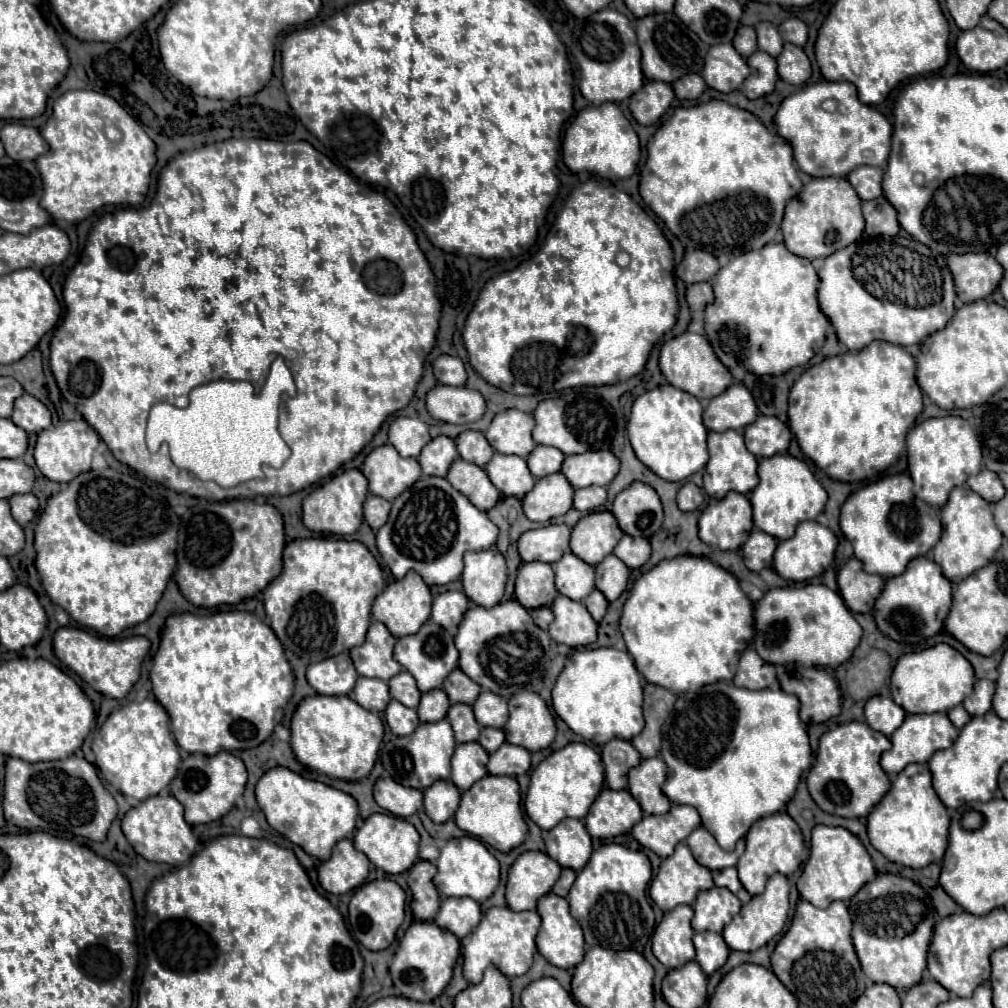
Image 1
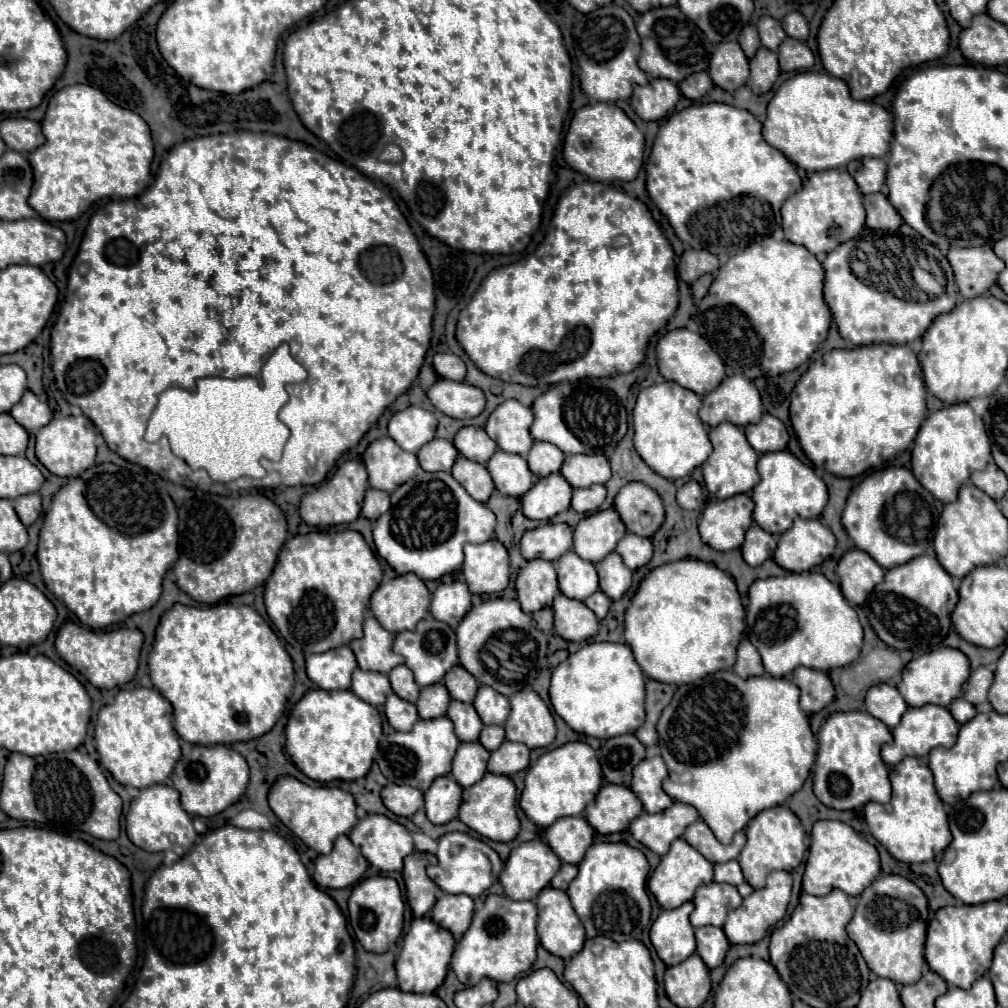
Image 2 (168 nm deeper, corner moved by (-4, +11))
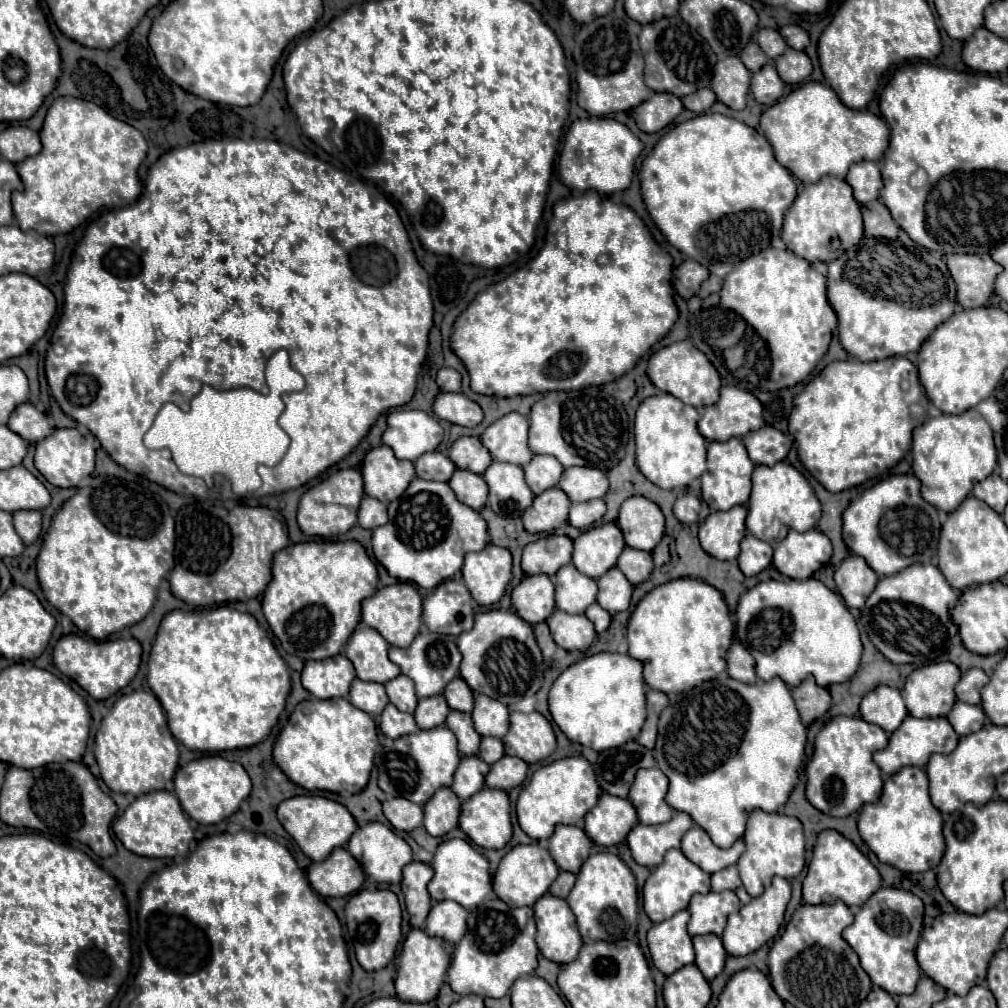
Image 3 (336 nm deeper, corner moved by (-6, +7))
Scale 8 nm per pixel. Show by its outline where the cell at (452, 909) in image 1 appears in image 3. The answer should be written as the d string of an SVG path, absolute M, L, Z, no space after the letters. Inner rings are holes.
M456 902L434 904L428 918L426 918L424 932L428 936L442 938L450 944L458 944L460 936L464 936L466 914L468 912L464 908L460 908L460 904L456 904Z

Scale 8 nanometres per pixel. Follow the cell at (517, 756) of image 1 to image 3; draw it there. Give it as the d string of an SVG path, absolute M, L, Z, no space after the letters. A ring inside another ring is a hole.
M504 756L496 764L492 764L490 774L486 776L486 788L508 792L524 782L526 770L528 770L528 764L524 764L524 760Z

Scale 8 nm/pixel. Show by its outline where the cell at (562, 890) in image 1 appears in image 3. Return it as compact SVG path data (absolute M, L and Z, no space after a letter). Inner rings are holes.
M560 872L558 878L554 880L554 884L550 886L550 894L552 894L552 896L558 896L558 898L566 898L568 892L572 890L574 882L576 882L576 876L574 876L574 874L570 874L570 872Z

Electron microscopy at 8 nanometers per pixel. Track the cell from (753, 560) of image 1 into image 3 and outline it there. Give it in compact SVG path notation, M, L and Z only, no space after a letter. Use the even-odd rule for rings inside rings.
M746 534L740 542L738 566L744 576L756 576L766 570L772 562L772 546L764 540L756 540L752 534Z

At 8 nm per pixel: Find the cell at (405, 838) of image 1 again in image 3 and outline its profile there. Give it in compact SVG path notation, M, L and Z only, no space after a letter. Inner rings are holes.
M370 822L358 828L348 842L348 852L360 862L364 872L378 884L398 884L402 880L402 868L412 862L410 846L380 822Z

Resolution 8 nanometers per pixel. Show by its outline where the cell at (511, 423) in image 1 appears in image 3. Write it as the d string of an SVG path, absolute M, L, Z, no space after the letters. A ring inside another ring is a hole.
M510 412L498 418L486 428L480 440L498 462L524 466L534 456L528 448L528 420L518 412Z

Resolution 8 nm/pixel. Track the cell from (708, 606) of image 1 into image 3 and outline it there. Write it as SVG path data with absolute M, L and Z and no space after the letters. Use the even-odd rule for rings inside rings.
M678 578L668 584L662 584L654 588L650 594L646 594L636 610L630 616L628 622L628 654L634 660L640 660L644 670L644 682L664 694L670 692L686 692L688 688L700 686L702 682L714 680L720 672L726 670L726 650L732 644L732 634L734 634L734 624L728 614L728 606L722 598L722 594L712 588L706 582L694 580L694 578Z

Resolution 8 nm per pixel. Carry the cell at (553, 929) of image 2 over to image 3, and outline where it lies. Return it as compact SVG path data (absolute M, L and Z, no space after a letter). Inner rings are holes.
M544 894L534 904L534 920L538 928L536 944L542 956L556 964L572 962L582 946L582 938L568 902L552 894Z

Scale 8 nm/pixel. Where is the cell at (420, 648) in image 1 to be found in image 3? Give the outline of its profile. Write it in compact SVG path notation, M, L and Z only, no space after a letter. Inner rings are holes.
M426 630L420 632L408 648L392 646L388 652L388 658L400 666L402 674L406 674L408 678L414 680L418 698L442 694L446 684L458 676L458 668L460 668L460 660L462 660L452 636L436 636L436 632L426 632Z

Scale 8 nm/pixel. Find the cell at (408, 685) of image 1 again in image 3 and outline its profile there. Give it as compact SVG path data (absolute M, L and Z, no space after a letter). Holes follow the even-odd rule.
M400 674L394 680L390 680L386 686L386 694L390 698L390 702L400 710L400 712L408 712L414 714L414 708L418 704L418 698L414 694L414 684L412 680L408 680L408 676Z

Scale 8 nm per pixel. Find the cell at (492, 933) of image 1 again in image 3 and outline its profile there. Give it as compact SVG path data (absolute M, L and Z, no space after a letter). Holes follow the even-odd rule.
M488 898L468 914L464 938L454 946L448 968L448 984L460 996L478 994L482 998L502 998L516 978L528 976L538 966L538 946L534 942L536 924L532 908L510 908L498 898Z

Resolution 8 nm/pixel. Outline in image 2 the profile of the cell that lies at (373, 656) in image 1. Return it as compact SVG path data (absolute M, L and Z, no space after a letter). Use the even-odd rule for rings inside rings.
M368 616L364 622L364 636L358 640L358 644L350 642L350 648L356 654L358 666L362 670L388 674L394 666L402 664L404 662L402 656L392 652L392 640L394 640L394 634L382 628L382 624L374 616Z

